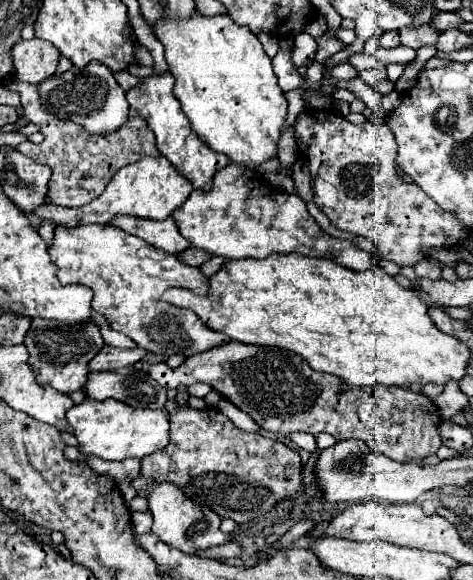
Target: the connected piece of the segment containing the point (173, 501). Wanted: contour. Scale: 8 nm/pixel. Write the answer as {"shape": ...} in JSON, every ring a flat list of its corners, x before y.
{"shape":[[139,476,137,480,133,480,132,484,135,490,141,488,151,488,151,496,149,496,149,510,153,516,153,528,151,532,155,536,159,536,165,544,187,552,187,554,197,554,199,550,207,550,225,542,233,540,233,534,221,532,221,518,207,506,199,506,193,500,189,500,177,486,163,482,163,484,153,484,153,480,147,480,143,476]]}

